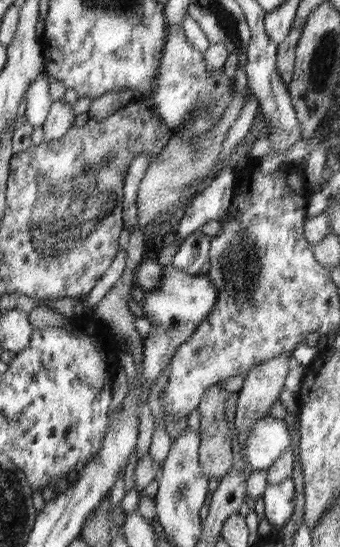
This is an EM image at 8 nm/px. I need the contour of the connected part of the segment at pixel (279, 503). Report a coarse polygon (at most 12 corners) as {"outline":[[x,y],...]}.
{"outline":[[293,478],[263,493],[266,519],[282,528],[294,514]]}

